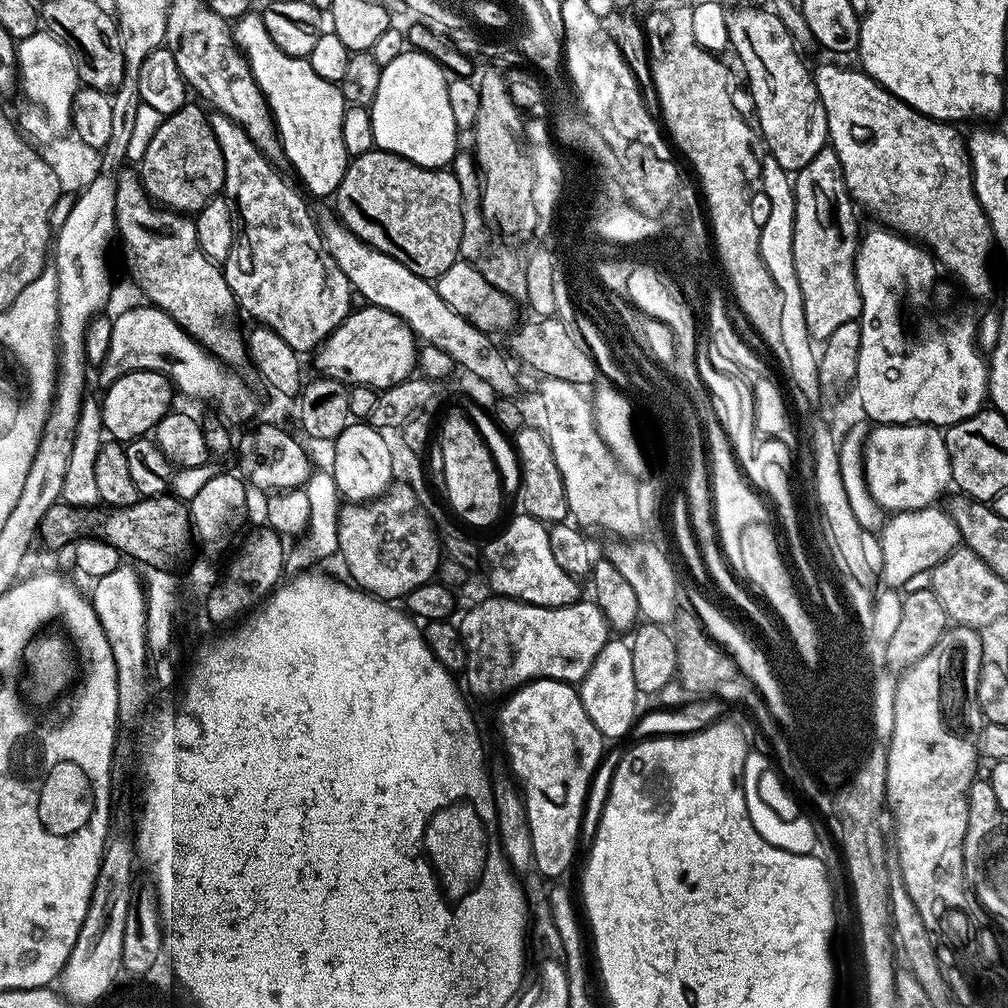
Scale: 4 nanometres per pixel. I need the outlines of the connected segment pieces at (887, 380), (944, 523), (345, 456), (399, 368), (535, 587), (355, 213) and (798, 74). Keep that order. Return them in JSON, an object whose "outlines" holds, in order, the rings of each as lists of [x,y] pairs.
{"outlines":[[[[875,226],[863,233],[860,238],[860,249],[856,251],[856,281],[858,290],[862,294],[862,310],[860,311],[860,329],[862,330],[862,346],[858,346],[858,370],[856,371],[856,382],[854,393],[860,399],[860,408],[865,417],[873,425],[878,424],[935,424],[937,428],[943,430],[949,424],[957,424],[974,414],[978,414],[988,400],[988,365],[985,357],[980,357],[980,352],[976,349],[978,345],[978,320],[970,309],[964,305],[965,297],[959,291],[952,292],[948,284],[943,284],[941,280],[942,272],[938,267],[938,261],[929,249],[923,244],[900,233],[892,231],[891,228]]],[[[940,506],[893,512],[885,519],[878,535],[882,546],[880,574],[889,589],[903,589],[910,582],[910,578],[914,578],[914,574],[931,570],[938,562],[945,560],[954,547],[952,515]]],[[[349,422],[346,430],[331,441],[332,464],[330,471],[337,484],[339,495],[353,504],[378,499],[394,483],[389,447],[382,438],[380,429],[367,422]]],[[[361,307],[349,312],[345,320],[324,339],[324,343],[315,349],[317,373],[338,380],[345,386],[364,384],[368,388],[383,390],[401,384],[413,375],[418,364],[415,333],[402,317],[390,310]]],[[[516,514],[516,517],[505,526],[501,536],[494,537],[485,548],[483,545],[482,560],[486,568],[488,564],[488,584],[492,587],[491,591],[497,596],[504,596],[507,600],[521,600],[543,608],[561,608],[567,604],[575,604],[581,599],[581,581],[558,566],[549,548],[549,529],[540,520]]],[[[373,150],[349,159],[348,169],[334,194],[334,212],[342,224],[361,239],[381,251],[396,258],[402,265],[409,267],[416,275],[428,281],[446,274],[454,262],[461,259],[462,242],[462,186],[450,170],[423,168],[398,154]]],[[[741,5],[731,20],[724,25],[728,32],[728,40],[744,66],[744,72],[748,75],[748,88],[752,91],[752,104],[756,107],[755,123],[758,125],[759,135],[768,143],[766,152],[773,155],[789,174],[795,174],[818,154],[828,144],[828,123],[826,122],[826,110],[822,106],[822,98],[818,98],[818,90],[812,81],[813,69],[803,64],[803,55],[798,54],[794,48],[792,37],[782,20],[771,10],[765,7],[754,8]]]]}

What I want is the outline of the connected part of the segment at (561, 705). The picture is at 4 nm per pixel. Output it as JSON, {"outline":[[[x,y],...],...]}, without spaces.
{"outline":[[[531,680],[509,692],[501,704],[496,728],[504,739],[511,775],[524,797],[530,838],[534,838],[535,871],[545,878],[560,876],[576,856],[588,787],[604,756],[604,735],[590,722],[579,691],[564,680]]]}

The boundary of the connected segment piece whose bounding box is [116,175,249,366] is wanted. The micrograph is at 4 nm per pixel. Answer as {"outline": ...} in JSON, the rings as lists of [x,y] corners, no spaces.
{"outline":[[[135,175],[132,176],[120,176],[116,182],[116,230],[118,233],[119,243],[124,243],[124,260],[128,263],[128,272],[130,275],[136,279],[136,284],[140,287],[140,292],[145,296],[143,298],[149,305],[155,305],[157,308],[165,311],[166,314],[170,316],[182,328],[186,331],[201,345],[201,347],[206,348],[216,357],[219,357],[224,364],[228,366],[238,366],[236,364],[245,364],[249,363],[248,358],[248,346],[246,343],[245,333],[242,331],[239,332],[236,329],[236,316],[235,312],[238,312],[238,305],[234,294],[230,290],[230,286],[226,282],[224,277],[224,269],[221,267],[217,261],[214,261],[204,253],[202,246],[198,246],[198,234],[196,233],[196,222],[195,219],[189,218],[187,215],[173,211],[170,208],[163,207],[156,201],[152,200],[148,196],[148,193],[145,192],[143,185],[140,180],[137,179]]]}

